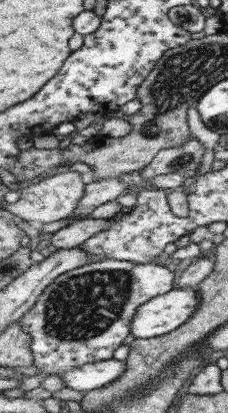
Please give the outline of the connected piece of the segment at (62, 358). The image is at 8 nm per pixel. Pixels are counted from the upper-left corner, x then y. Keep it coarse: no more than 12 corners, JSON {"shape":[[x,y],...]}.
{"shape":[[165,265],[62,274],[22,319],[49,374],[113,358]]}

